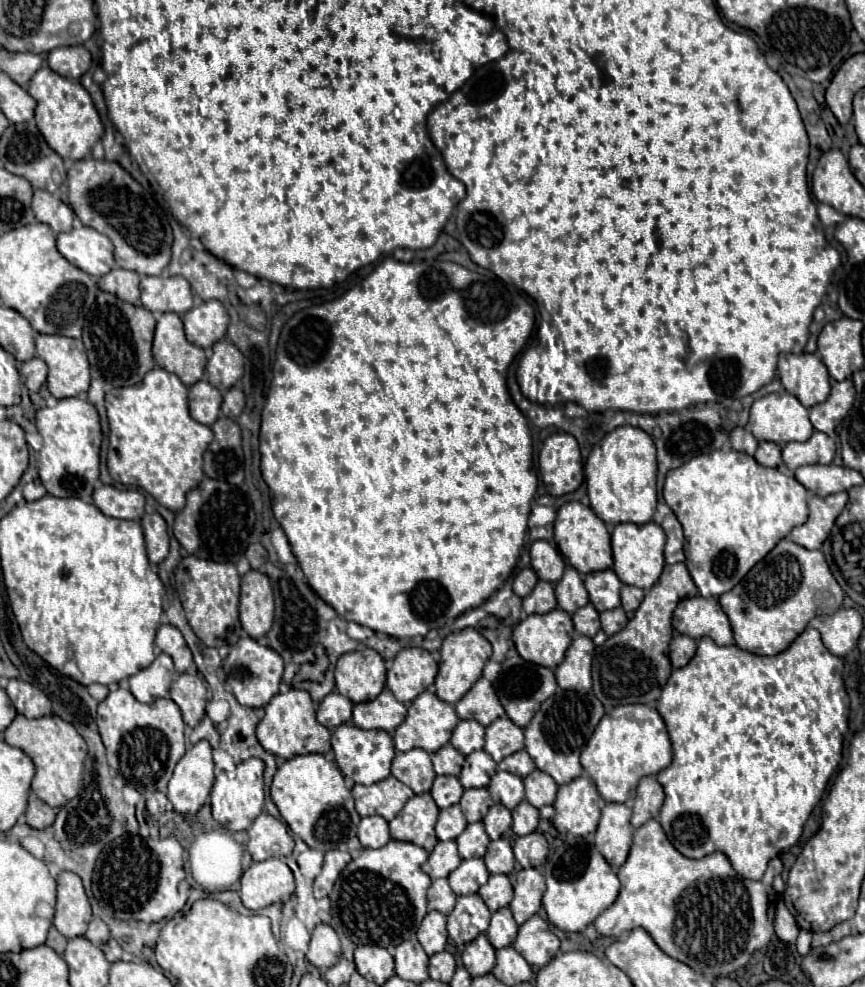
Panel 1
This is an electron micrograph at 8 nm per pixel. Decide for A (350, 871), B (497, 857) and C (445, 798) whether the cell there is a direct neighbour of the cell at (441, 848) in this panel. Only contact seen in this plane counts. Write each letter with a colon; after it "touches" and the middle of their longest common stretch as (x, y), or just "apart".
A: touches (423, 869)
B: apart
C: apart

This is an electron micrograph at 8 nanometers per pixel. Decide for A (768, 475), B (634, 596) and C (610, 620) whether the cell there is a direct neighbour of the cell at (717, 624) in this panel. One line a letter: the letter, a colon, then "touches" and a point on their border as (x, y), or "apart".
A: touches (708, 597)
B: apart
C: apart

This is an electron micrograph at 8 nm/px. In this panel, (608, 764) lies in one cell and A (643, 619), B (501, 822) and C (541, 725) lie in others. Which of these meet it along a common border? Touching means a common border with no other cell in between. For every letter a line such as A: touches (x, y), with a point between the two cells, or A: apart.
A: touches (631, 703)
B: apart
C: touches (585, 746)

